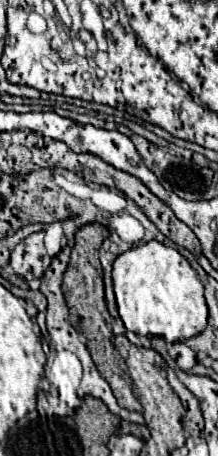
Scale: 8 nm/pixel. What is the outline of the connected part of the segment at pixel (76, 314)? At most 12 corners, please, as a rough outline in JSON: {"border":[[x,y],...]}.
{"border":[[98,223],[76,231],[64,297],[118,405],[142,411],[104,309]]}

